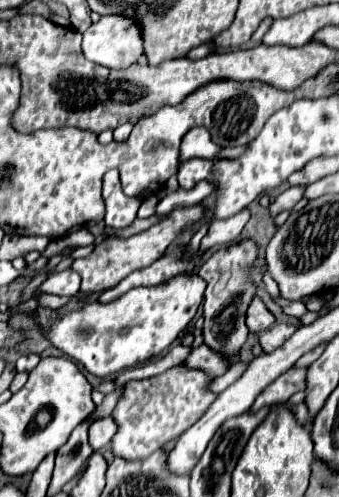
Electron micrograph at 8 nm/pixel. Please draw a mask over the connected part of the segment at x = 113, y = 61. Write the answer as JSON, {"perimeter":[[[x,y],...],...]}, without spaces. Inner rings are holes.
{"perimeter":[[[101,16],[83,34],[83,54],[95,64],[109,68],[127,68],[143,54],[141,24],[137,18]]]}

